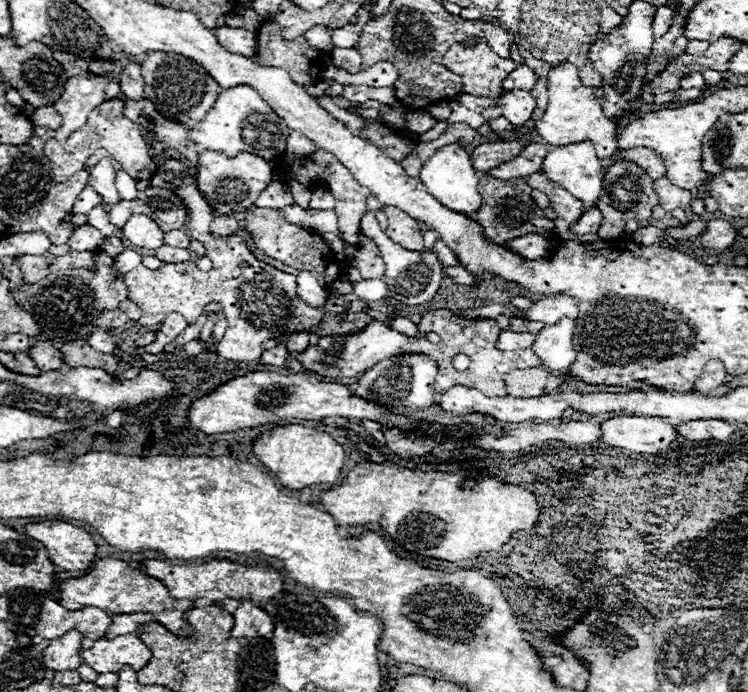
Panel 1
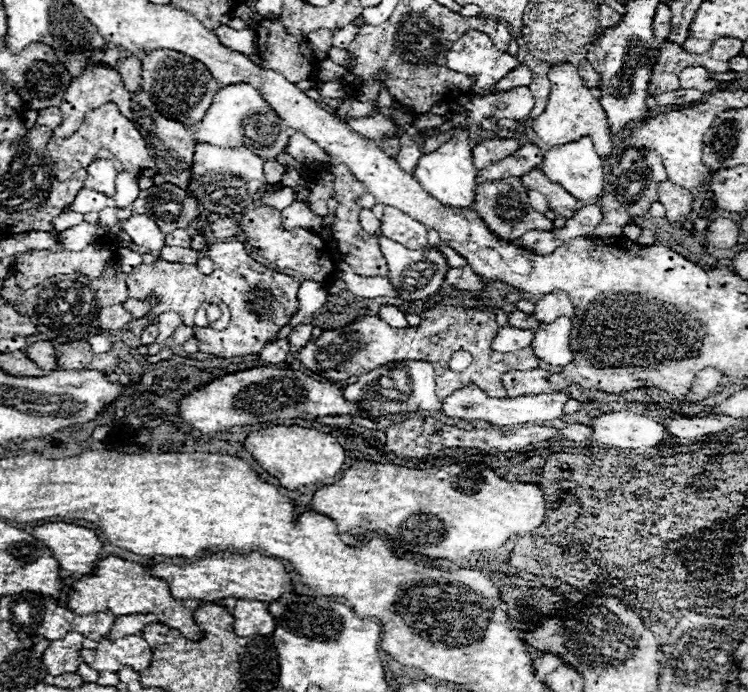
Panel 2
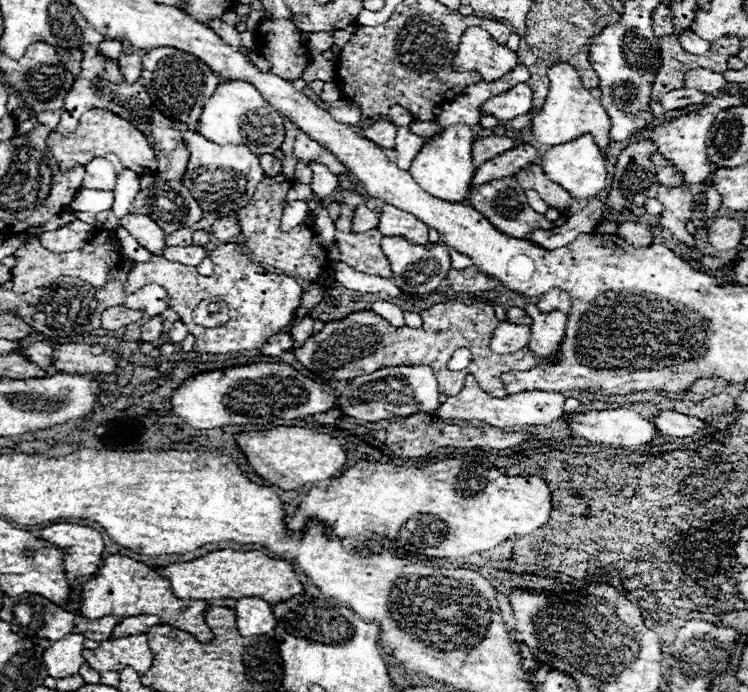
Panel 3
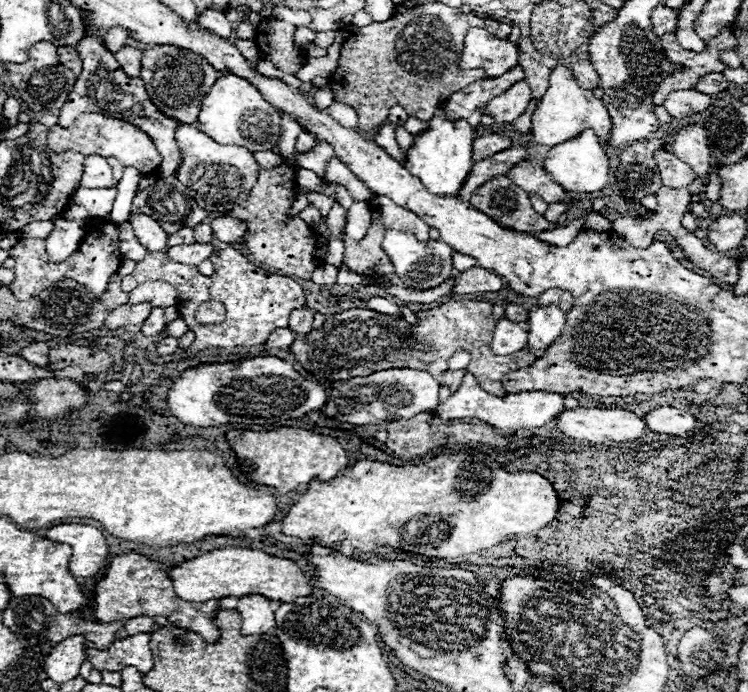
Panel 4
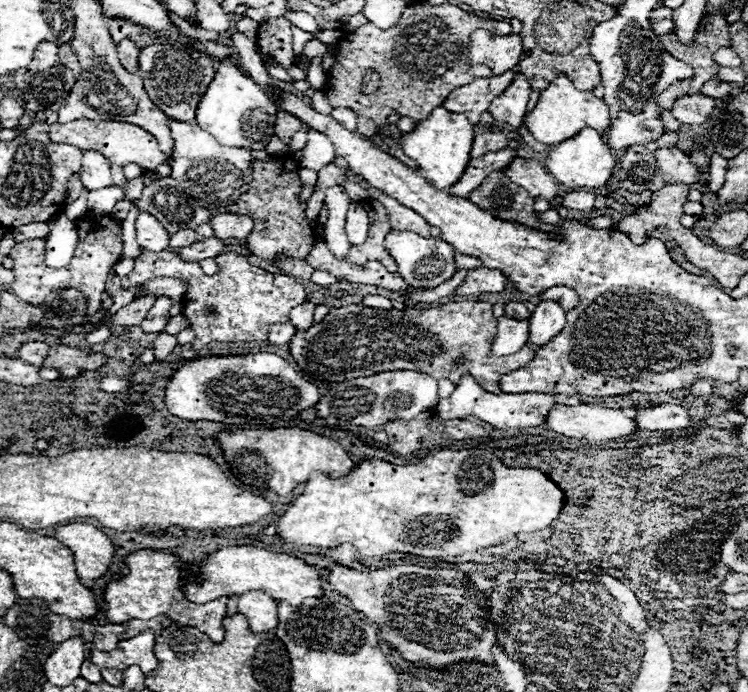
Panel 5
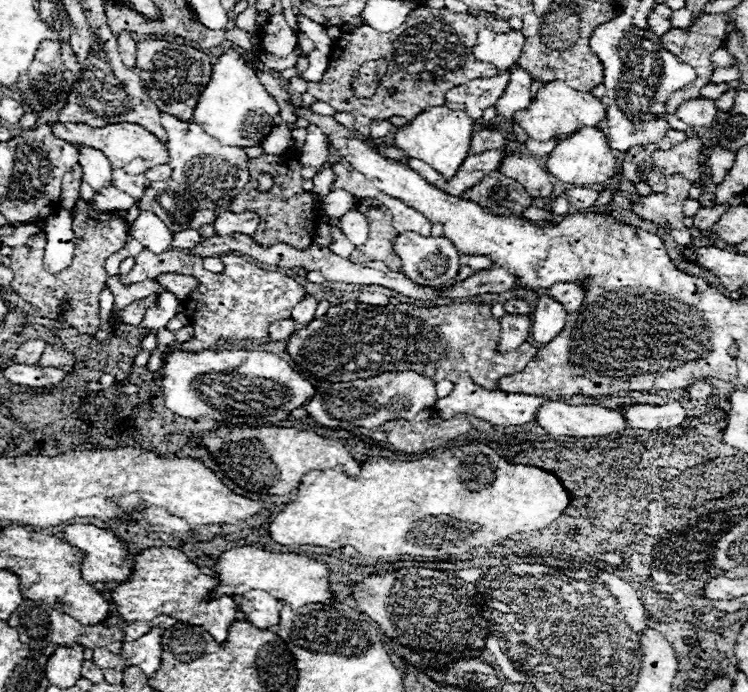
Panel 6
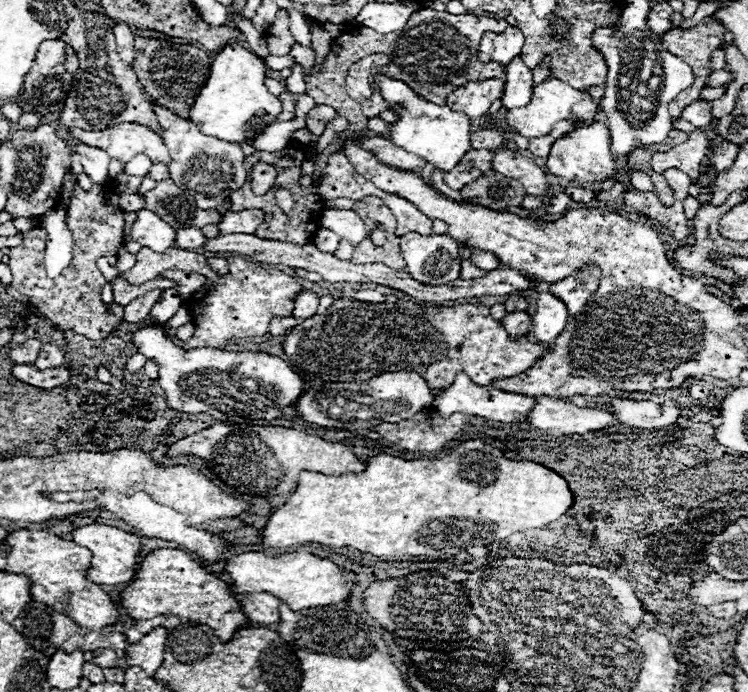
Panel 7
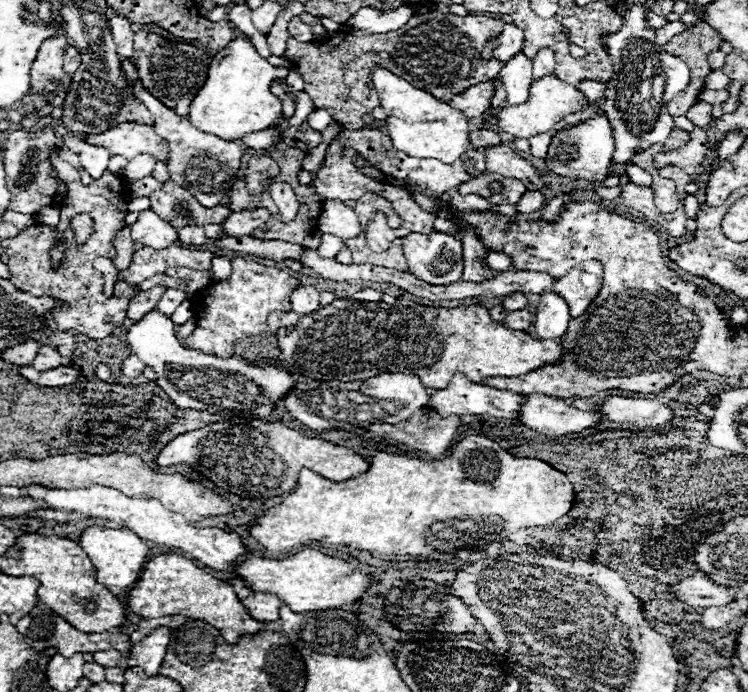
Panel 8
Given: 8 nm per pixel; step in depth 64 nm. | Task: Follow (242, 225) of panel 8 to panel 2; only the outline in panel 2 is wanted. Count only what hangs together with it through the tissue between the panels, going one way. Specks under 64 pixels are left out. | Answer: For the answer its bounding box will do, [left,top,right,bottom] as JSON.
[210,216,240,238]

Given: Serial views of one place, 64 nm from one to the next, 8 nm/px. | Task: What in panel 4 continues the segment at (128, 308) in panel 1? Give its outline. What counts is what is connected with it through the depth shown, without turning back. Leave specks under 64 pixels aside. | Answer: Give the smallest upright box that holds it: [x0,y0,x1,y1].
[128,282,176,308]

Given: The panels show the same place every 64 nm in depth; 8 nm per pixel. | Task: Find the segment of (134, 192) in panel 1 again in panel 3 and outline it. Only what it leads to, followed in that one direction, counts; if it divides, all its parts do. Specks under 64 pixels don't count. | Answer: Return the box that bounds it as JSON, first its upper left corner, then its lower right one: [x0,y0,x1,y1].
[112,168,140,218]

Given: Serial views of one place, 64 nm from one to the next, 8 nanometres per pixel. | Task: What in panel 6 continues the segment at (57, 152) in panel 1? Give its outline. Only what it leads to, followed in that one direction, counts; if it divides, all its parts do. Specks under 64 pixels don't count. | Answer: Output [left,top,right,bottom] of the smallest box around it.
[52,122,170,168]

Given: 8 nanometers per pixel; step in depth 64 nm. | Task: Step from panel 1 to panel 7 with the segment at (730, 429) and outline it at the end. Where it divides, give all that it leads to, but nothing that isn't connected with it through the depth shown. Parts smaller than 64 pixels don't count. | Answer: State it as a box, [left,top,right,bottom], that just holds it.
[614,398,680,428]

